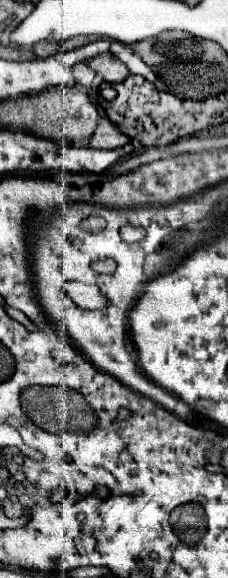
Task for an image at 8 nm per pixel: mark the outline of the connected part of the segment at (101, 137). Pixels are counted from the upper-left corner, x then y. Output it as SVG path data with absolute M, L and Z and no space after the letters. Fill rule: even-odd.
M102 120L96 128L96 132L92 134L92 140L90 140L90 146L92 148L102 148L102 150L112 150L112 148L120 148L124 144L128 144L130 138L126 134L122 134L112 122Z

